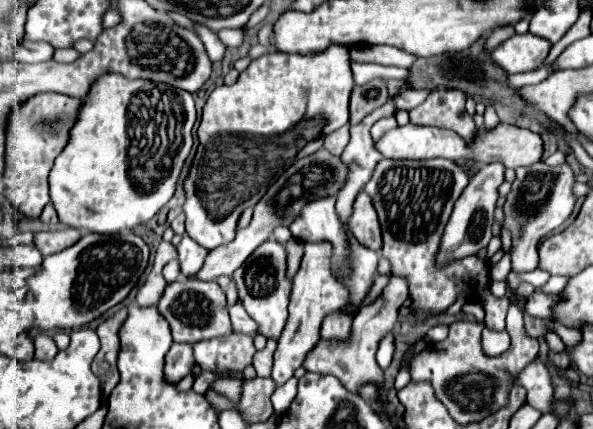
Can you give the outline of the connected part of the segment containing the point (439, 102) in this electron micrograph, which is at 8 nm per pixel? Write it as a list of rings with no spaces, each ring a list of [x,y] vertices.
[[[448,90],[432,92],[424,104],[410,110],[410,122],[418,126],[438,126],[458,132],[462,138],[470,140],[476,132],[472,116],[464,108],[466,94]]]

